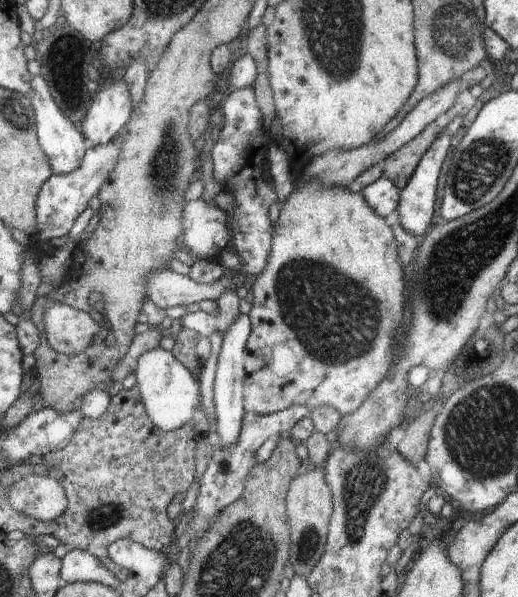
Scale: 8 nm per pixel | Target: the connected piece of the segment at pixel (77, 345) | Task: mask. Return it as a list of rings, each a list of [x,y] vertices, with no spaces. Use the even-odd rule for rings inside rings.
[[[61,298],[49,303],[44,315],[46,338],[64,356],[83,353],[99,333],[99,324],[87,312],[64,304]]]

